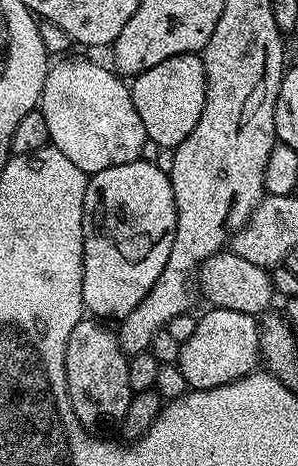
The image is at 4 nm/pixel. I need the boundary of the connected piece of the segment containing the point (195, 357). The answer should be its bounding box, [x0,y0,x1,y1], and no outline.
[177,308,261,389]

